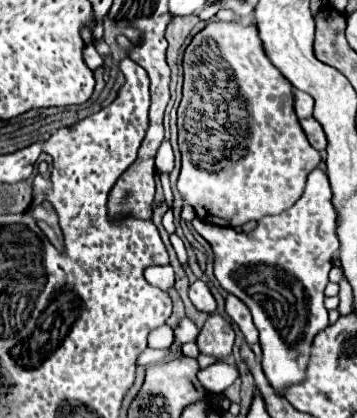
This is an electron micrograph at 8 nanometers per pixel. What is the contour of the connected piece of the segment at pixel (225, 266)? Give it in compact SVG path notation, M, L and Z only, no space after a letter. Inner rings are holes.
M312 170L302 198L286 212L258 220L252 232L212 226L198 218L190 224L212 246L214 276L220 286L240 298L252 312L260 332L262 370L272 388L278 392L304 380L312 340L328 326L324 288L328 284L332 258L340 248L326 172Z

